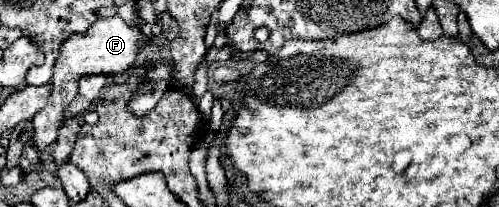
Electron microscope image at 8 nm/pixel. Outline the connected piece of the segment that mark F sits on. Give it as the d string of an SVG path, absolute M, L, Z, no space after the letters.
M120 16L112 18L100 18L90 26L86 34L74 34L62 42L58 60L54 62L54 74L50 78L50 98L34 118L34 146L38 150L44 150L48 144L56 140L56 130L60 128L64 120L64 108L74 100L78 94L78 80L86 74L112 74L112 72L124 72L134 64L134 58L138 54L138 40L142 38L138 28L128 26Z

